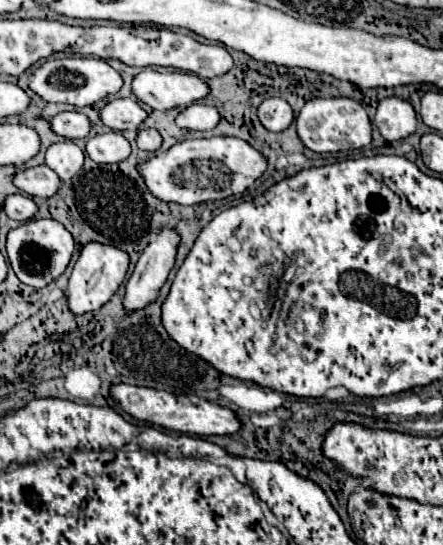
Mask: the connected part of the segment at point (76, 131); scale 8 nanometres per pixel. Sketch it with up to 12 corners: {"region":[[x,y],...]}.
{"region":[[63,111],[51,129],[65,139],[87,137],[91,123],[83,113]]}

